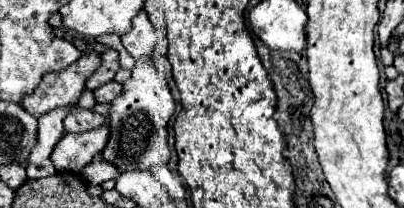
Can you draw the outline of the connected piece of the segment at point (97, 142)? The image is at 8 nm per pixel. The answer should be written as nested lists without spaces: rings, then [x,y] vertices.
[[[103,125],[103,129],[93,129],[87,133],[77,135],[67,133],[55,145],[51,153],[51,163],[57,173],[61,171],[77,173],[85,165],[89,165],[95,159],[95,155],[103,151],[105,143],[107,143],[107,125]]]

